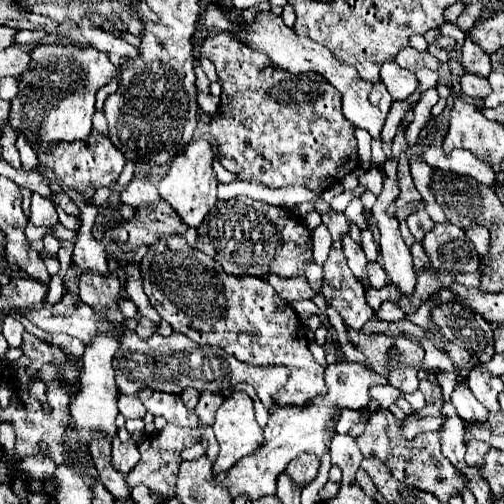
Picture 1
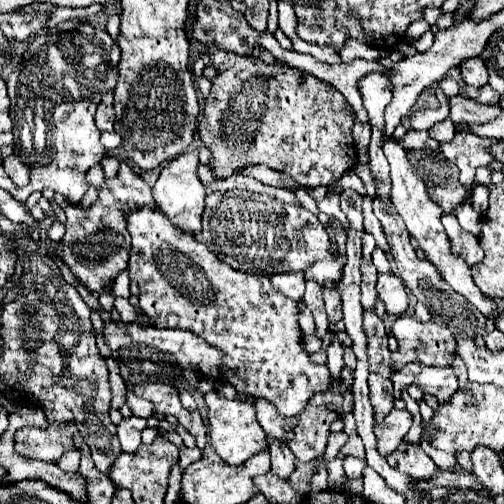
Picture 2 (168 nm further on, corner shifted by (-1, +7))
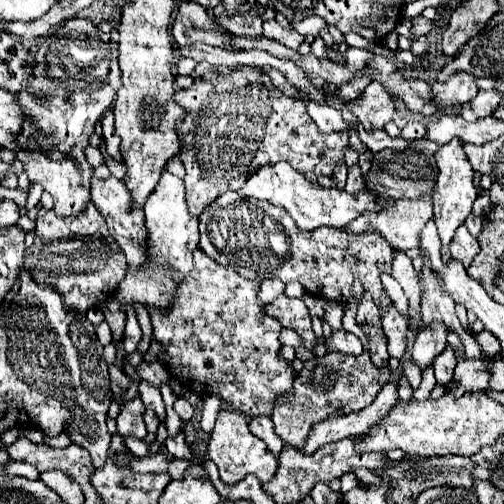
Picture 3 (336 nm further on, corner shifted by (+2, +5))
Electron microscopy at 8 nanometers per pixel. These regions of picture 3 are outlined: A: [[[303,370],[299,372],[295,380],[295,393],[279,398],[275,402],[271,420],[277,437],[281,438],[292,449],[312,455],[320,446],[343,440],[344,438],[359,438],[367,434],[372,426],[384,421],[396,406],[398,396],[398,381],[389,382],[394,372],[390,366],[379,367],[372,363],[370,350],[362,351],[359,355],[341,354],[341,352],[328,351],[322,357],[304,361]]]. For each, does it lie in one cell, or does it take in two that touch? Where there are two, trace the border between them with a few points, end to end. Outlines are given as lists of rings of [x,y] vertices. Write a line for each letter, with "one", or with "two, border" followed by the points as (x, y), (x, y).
A: two, border (388, 380), (368, 405), (358, 411), (330, 416), (317, 423), (310, 430), (302, 450)

